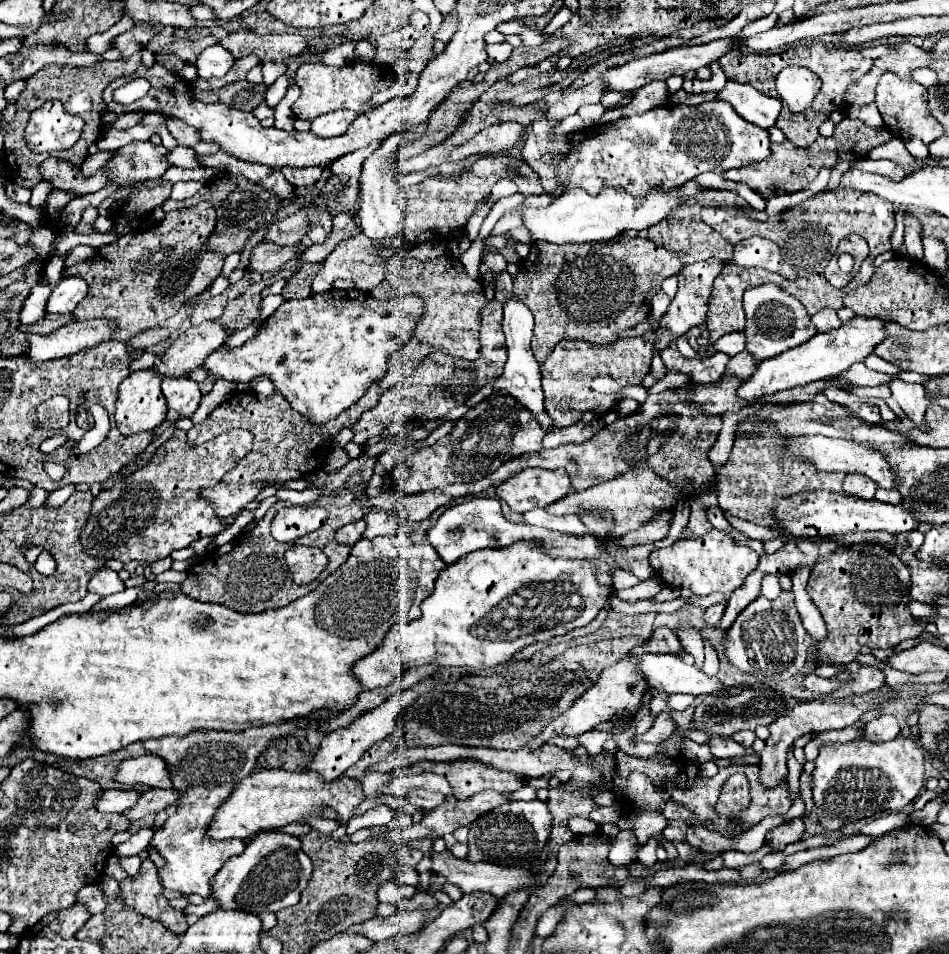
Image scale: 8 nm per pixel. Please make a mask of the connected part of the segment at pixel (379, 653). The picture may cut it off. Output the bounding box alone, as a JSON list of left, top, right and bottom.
[352,543,610,691]

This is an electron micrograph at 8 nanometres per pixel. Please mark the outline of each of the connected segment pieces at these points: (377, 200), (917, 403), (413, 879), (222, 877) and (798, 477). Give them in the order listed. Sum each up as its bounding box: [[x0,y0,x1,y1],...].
[[360,125,426,245],[888,377,928,429],[395,866,418,888],[210,831,312,913],[718,437,846,527]]

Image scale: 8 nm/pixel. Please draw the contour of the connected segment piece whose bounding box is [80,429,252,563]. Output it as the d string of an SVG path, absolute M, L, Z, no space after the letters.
M244 429L222 433L198 447L190 447L186 443L184 431L174 431L174 435L164 445L158 447L150 465L146 465L144 469L126 477L122 483L116 483L114 487L94 497L88 521L80 531L82 547L90 557L96 557L96 559L118 559L122 563L128 563L128 561L154 563L158 559L168 557L176 549L190 547L190 543L196 539L218 535L220 531L224 531L224 521L220 521L214 515L214 509L208 501L202 501L200 489L204 489L206 485L220 483L222 475L228 473L232 467L236 467L236 461L246 457L250 449L252 449L252 435Z

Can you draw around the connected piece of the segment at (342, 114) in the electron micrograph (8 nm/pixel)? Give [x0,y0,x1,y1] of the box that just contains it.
[310,109,354,137]

